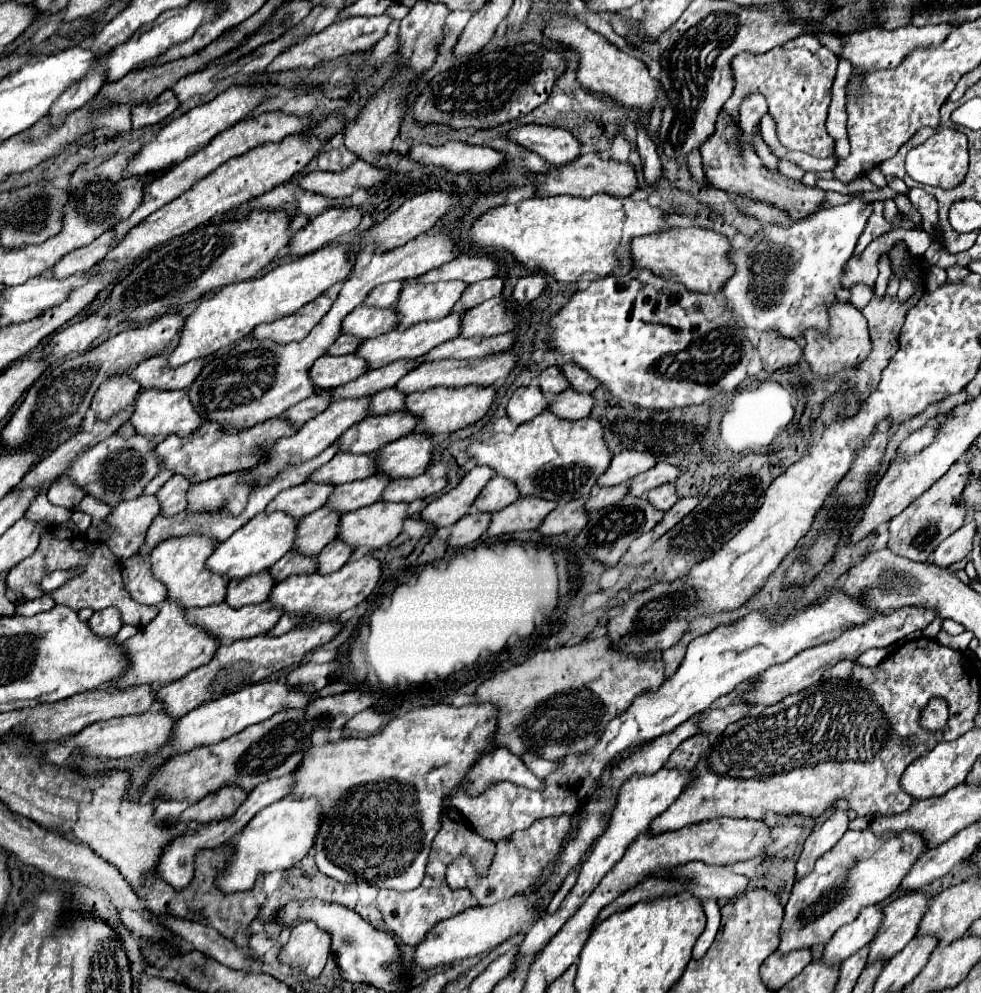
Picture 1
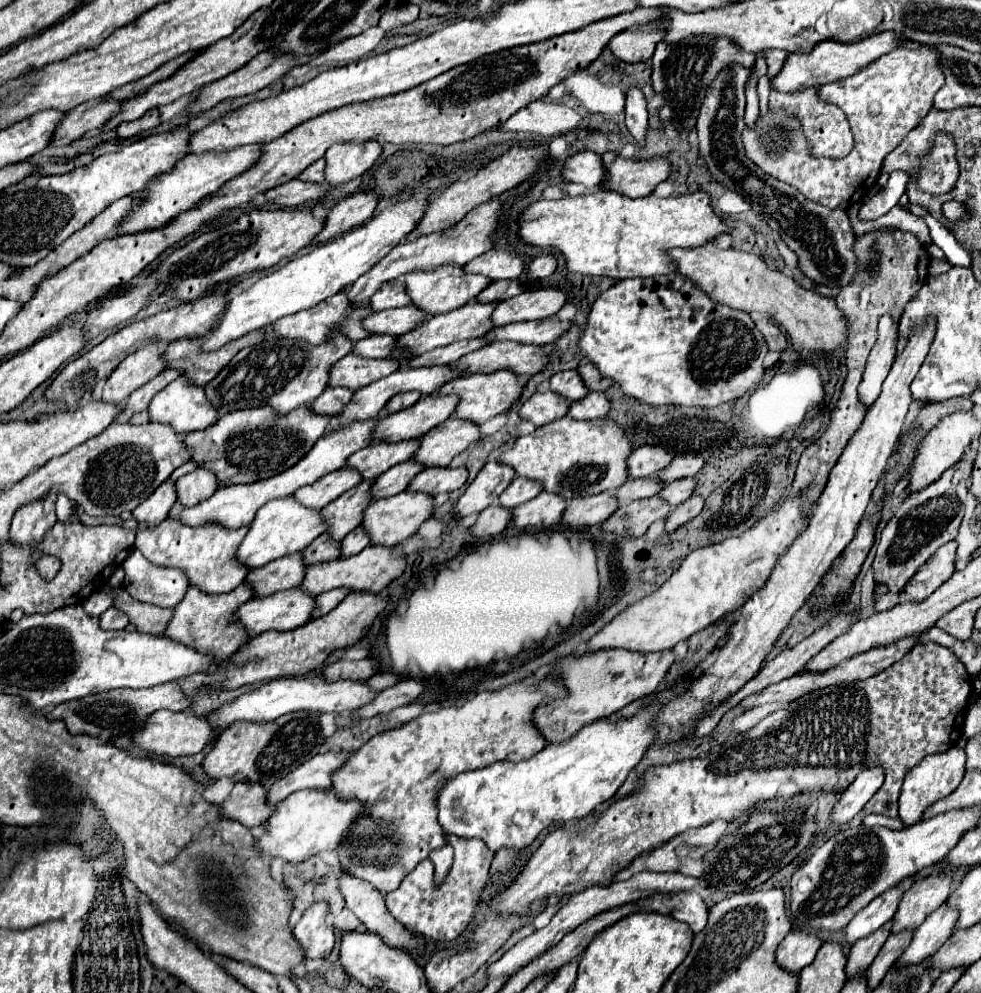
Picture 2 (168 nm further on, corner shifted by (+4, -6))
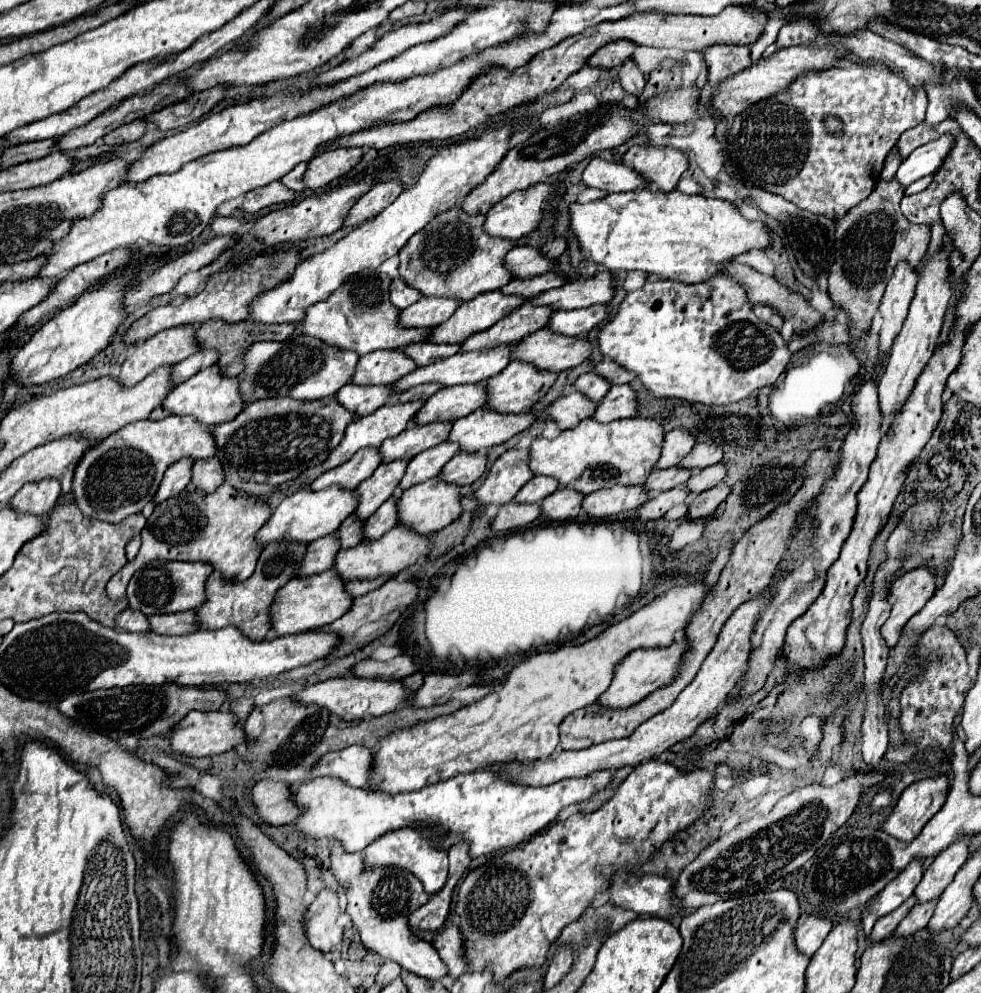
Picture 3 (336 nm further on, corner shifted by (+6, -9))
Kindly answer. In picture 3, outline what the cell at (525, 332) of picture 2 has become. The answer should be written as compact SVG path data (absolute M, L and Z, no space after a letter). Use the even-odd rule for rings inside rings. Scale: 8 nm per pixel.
M594 304L578 310L558 310L550 318L548 328L566 336L588 334L592 328L602 324L610 316L610 308L606 304Z

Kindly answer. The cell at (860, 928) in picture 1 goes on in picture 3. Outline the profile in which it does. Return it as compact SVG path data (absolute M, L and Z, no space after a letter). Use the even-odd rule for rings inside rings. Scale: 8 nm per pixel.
M914 858L914 860L910 862L910 866L906 866L906 868L874 898L872 906L870 906L868 910L864 910L864 914L862 914L862 930L864 930L866 936L870 936L874 922L876 922L880 916L896 910L904 900L908 900L908 898L912 896L914 888L918 886L918 882L920 882L920 878L922 878L922 874L924 874L924 868L922 868L922 866L924 866L924 862L922 862L920 858Z

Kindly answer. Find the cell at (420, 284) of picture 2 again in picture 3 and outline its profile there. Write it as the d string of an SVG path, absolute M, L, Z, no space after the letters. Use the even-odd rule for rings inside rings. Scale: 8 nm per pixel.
M454 206L438 214L400 250L400 276L408 286L416 286L424 296L458 298L462 302L506 286L514 280L514 274L504 266L504 256L518 244L488 236L484 232L484 220L486 214L470 216L462 210L462 206Z

